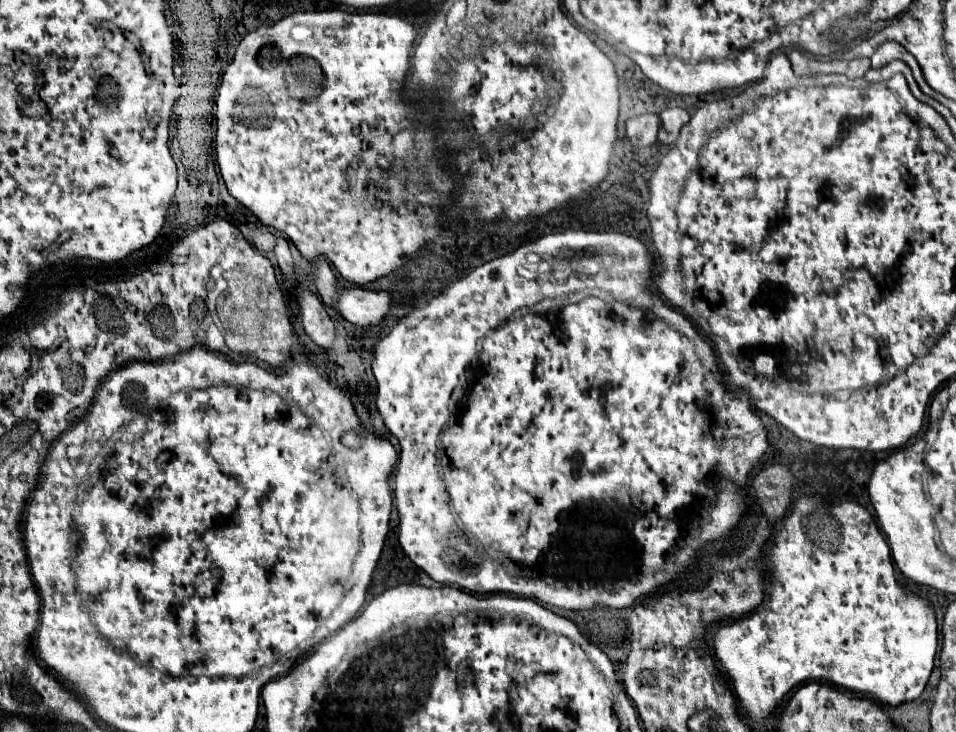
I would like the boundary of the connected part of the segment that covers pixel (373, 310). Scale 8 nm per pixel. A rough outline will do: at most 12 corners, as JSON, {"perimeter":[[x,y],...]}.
{"perimeter":[[348,288],[336,310],[352,324],[388,316],[388,292]]}

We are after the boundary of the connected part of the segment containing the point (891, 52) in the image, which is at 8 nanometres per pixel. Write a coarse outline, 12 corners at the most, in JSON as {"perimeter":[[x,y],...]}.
{"perimeter":[[886,42],[874,52],[872,68],[882,68],[892,60],[910,66],[918,86],[926,86],[914,56],[900,44]]}

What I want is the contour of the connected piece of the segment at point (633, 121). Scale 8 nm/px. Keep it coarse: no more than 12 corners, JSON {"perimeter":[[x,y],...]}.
{"perimeter":[[656,114],[626,120],[626,138],[638,148],[656,142]]}

